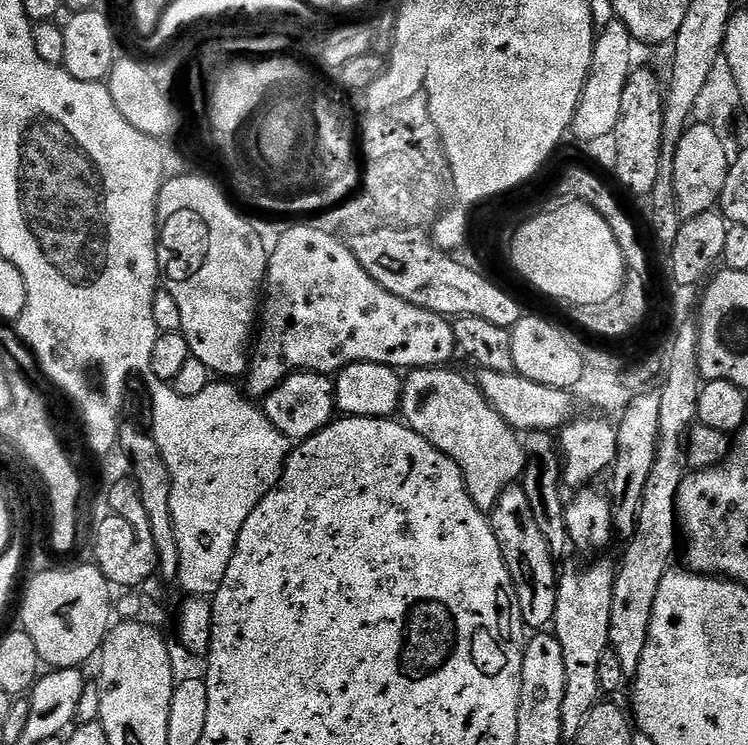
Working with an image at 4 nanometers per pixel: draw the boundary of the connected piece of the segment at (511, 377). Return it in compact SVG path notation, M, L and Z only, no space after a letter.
M482 368L475 374L477 376L474 376L474 383L486 398L486 402L490 402L490 406L494 406L494 410L498 410L498 414L502 414L505 422L516 429L517 433L552 434L563 429L564 425L577 415L578 400L572 392L563 392L554 386L542 386L542 382L530 382L530 378L522 378L515 372L498 374L498 370Z

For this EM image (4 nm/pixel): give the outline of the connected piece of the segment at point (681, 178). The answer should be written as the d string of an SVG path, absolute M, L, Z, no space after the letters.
M693 123L678 142L674 154L674 191L678 193L680 215L687 218L711 212L720 203L720 195L730 165L728 148L711 123Z

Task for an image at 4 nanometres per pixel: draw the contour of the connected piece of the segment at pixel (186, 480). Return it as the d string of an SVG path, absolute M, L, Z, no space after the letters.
M168 382L153 383L152 388L152 428L150 427L150 435L156 439L158 450L172 475L172 521L174 522L174 530L178 538L178 550L180 551L178 582L184 586L185 593L205 598L215 596L216 591L222 586L222 578L226 578L226 570L230 566L230 558L236 549L242 526L246 526L246 518L250 518L250 514L254 514L254 510L262 502L262 498L266 498L266 494L270 494L278 487L280 480L284 477L284 467L288 464L290 455L290 442L273 426L270 418L266 418L263 407L256 405L255 408L252 405L255 403L241 389L240 393L232 384L235 383L213 382L208 384L206 390L202 390L202 394L198 394L192 400L179 396L172 388L171 383Z

